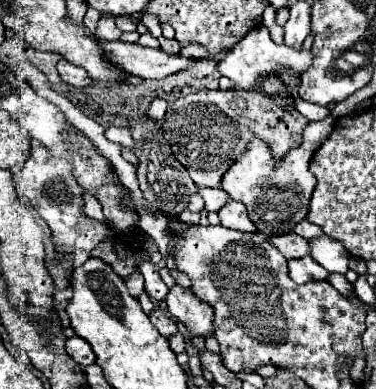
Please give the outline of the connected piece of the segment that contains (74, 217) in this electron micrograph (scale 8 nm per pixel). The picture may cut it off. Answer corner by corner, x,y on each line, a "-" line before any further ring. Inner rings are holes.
36,145
32,149
30,159
24,163
20,171
18,185
24,189
26,199
38,209
40,217
48,223
52,229
54,245
60,253
84,249
92,251
106,235
108,227
96,219
90,219
82,213
82,187
74,183
74,171
66,159
54,159
54,155
46,155
46,149
42,145

